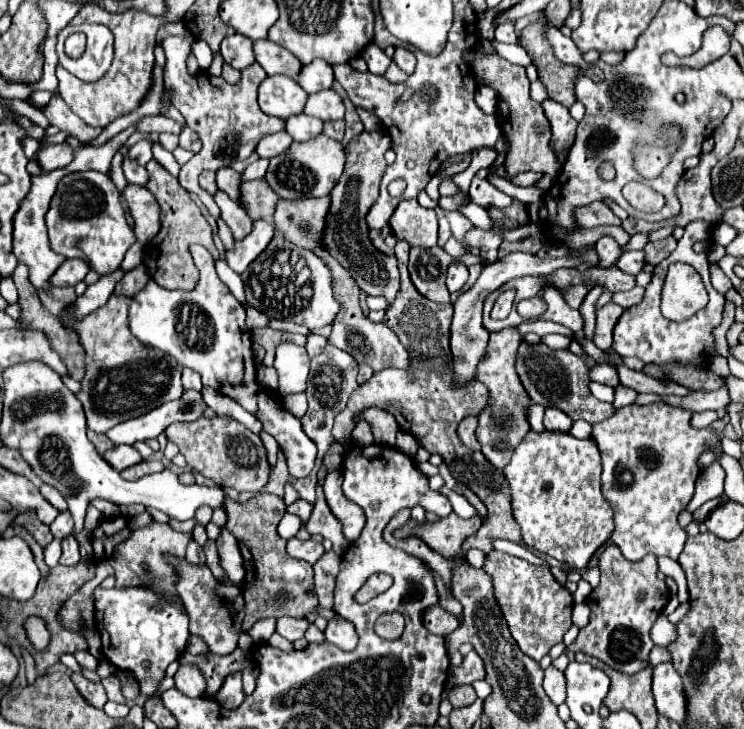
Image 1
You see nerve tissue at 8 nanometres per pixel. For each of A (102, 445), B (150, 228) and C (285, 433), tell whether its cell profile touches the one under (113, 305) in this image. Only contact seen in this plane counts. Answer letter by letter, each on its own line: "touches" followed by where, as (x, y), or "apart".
A: touches (96, 432)
B: apart
C: touches (147, 344)

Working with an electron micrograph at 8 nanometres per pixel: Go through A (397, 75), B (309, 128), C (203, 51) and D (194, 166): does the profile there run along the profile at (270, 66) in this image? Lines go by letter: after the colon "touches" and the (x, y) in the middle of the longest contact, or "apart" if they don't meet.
A: apart
B: apart
C: apart
D: touches (261, 67)

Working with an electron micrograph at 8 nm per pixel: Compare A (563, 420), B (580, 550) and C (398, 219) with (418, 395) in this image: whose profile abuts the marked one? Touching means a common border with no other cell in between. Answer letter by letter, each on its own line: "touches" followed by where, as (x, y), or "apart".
A: apart
B: touches (511, 506)
C: touches (406, 241)

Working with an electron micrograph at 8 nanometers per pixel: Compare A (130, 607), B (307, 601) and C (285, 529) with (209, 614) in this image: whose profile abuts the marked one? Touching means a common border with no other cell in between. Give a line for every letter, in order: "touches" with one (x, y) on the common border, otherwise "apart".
A: touches (187, 615)
B: touches (243, 607)
C: apart

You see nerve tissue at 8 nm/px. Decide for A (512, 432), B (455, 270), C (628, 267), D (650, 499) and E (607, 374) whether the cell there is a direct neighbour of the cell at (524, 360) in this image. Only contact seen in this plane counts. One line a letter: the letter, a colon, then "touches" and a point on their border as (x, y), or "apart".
A: touches (518, 374)
B: apart
C: apart
D: touches (604, 418)
E: touches (590, 369)

